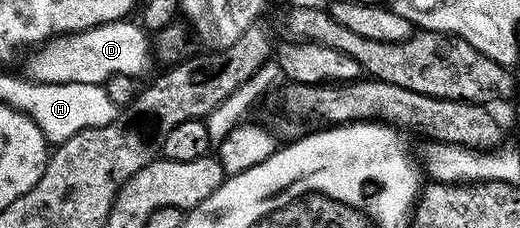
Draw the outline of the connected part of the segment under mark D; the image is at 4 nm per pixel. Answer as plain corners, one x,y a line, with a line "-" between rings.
119,19
73,35
57,35
41,43
24,63
23,74
36,83
103,84
112,74
140,77
153,62
149,32
139,22

